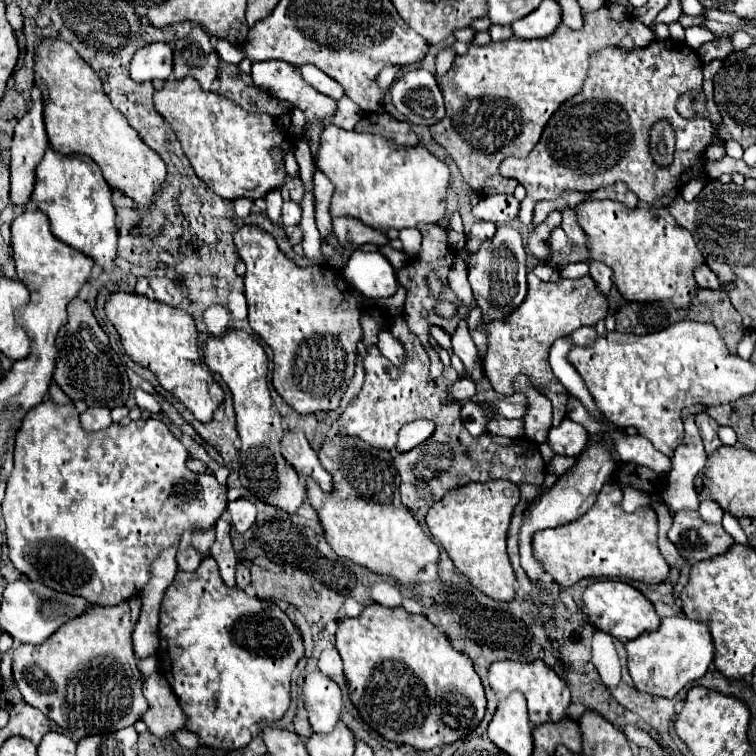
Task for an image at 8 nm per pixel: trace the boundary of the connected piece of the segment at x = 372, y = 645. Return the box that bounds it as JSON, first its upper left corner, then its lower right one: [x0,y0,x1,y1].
[336,604,486,750]

